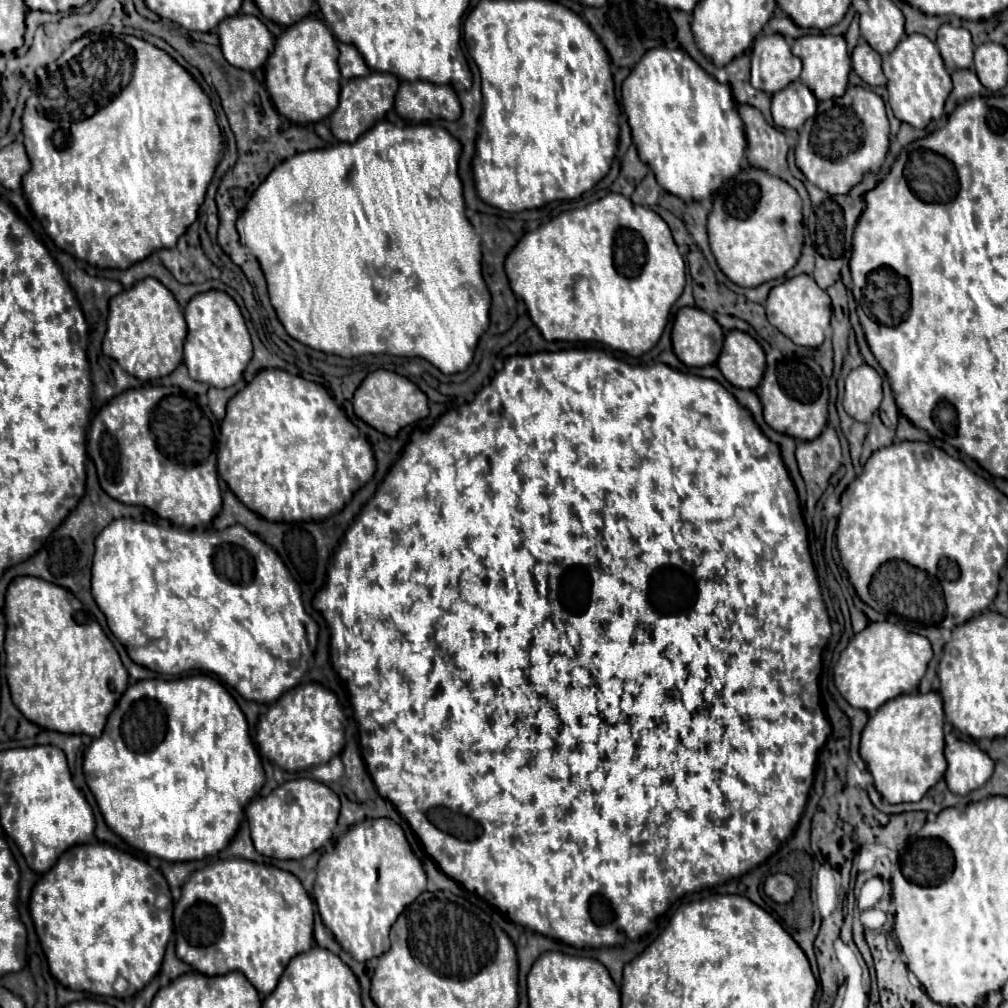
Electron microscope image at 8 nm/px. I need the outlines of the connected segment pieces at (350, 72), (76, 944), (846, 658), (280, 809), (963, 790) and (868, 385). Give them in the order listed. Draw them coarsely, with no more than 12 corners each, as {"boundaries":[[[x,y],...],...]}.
{"boundaries":[[[339,44],[343,78],[367,76],[371,70],[357,48]],[[79,844],[29,910],[69,990],[141,992],[173,934],[165,876]],[[871,622],[841,652],[833,680],[873,714],[917,692],[931,642]],[[285,782],[247,806],[253,844],[303,860],[333,838],[337,794]],[[965,740],[945,746],[951,792],[967,796],[991,778],[993,760]],[[867,364],[845,378],[843,406],[869,422],[883,399],[882,378]]]}

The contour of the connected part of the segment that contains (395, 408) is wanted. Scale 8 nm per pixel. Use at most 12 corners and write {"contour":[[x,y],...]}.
{"contour":[[389,370],[361,382],[357,418],[395,438],[429,416],[427,396]]}

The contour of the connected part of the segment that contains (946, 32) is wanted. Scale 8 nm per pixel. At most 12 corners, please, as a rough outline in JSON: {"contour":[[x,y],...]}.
{"contour":[[943,24],[937,48],[949,72],[973,66],[965,28]]}

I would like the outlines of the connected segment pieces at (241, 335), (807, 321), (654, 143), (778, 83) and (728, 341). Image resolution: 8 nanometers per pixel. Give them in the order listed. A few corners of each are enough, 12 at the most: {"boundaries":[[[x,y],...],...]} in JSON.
{"boundaries":[[[221,290],[185,308],[189,376],[237,384],[253,344]],[[801,274],[769,292],[769,322],[791,342],[823,344],[831,298]],[[677,48],[625,78],[661,188],[711,198],[747,140],[729,84]],[[781,34],[757,36],[750,82],[769,96],[799,80]],[[749,334],[725,336],[717,366],[735,388],[755,390],[765,352]]]}

